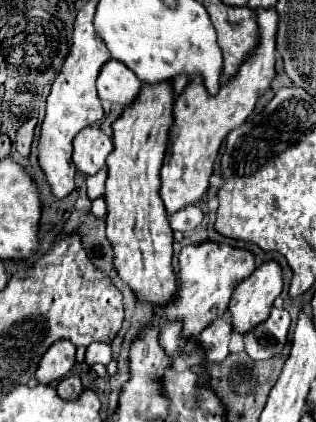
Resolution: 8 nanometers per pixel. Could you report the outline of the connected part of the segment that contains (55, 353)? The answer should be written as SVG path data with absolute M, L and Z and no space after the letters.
M56 341L56 345L52 345L40 365L38 365L38 371L36 371L36 379L40 383L52 383L54 379L62 379L66 377L66 373L70 373L70 369L74 367L76 363L76 347L72 341Z

